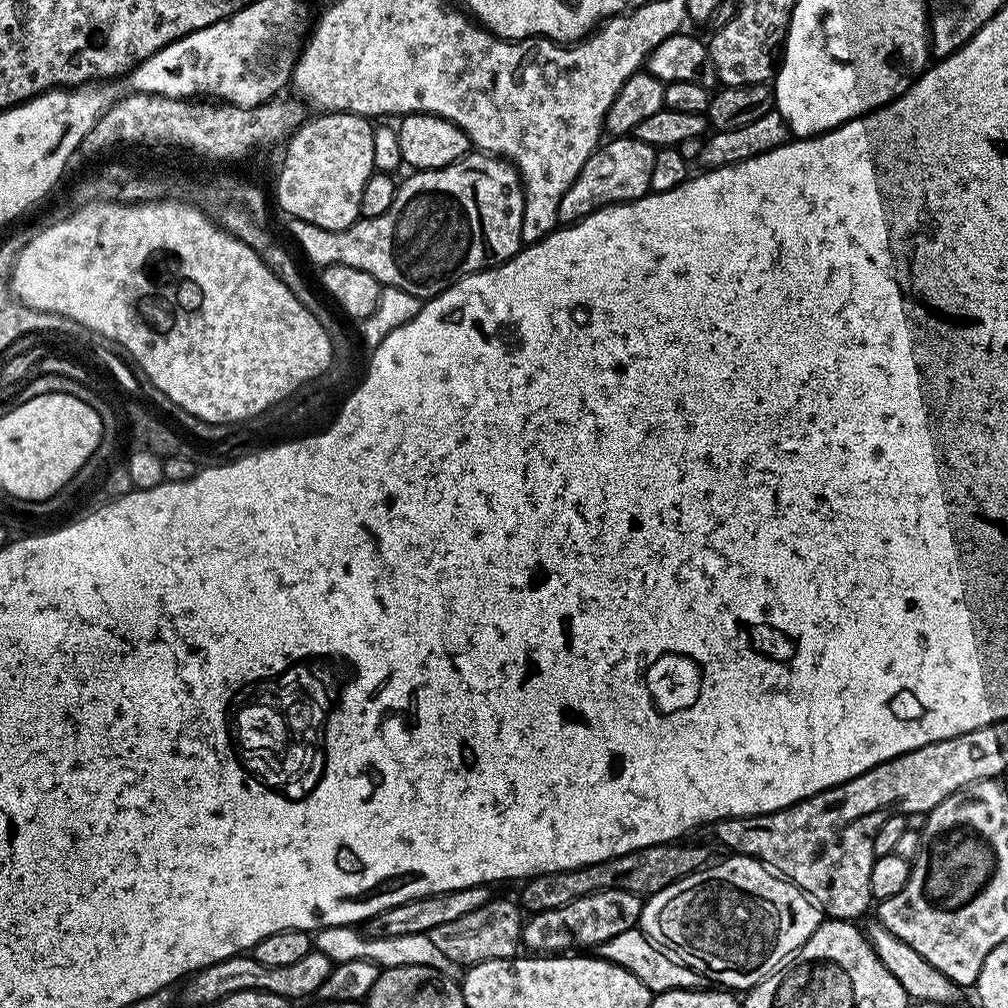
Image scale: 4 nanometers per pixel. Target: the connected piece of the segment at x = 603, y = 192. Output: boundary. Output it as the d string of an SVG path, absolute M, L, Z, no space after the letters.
M612 138L601 143L596 152L586 158L586 166L582 166L578 178L570 182L566 194L562 194L562 202L558 202L560 224L574 224L610 204L625 204L649 195L655 157L655 148L635 138Z

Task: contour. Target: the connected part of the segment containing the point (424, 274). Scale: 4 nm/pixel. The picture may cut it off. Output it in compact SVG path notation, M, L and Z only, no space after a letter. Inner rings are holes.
M469 154L441 168L425 168L408 175L412 176L399 181L390 210L378 214L378 218L355 220L346 230L322 230L322 226L314 226L314 222L289 219L288 232L304 251L305 258L317 264L317 269L335 264L354 266L354 270L374 274L381 286L406 290L406 294L421 298L437 296L464 276L503 264L520 251L524 186L513 164L499 156Z

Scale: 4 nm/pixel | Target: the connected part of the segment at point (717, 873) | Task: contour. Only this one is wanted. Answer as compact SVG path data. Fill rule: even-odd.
M732 854L729 857L721 864L709 863L661 892L651 893L644 900L639 927L657 946L681 960L705 981L728 990L747 990L775 972L806 943L822 923L822 913L797 884L790 883L752 856Z

